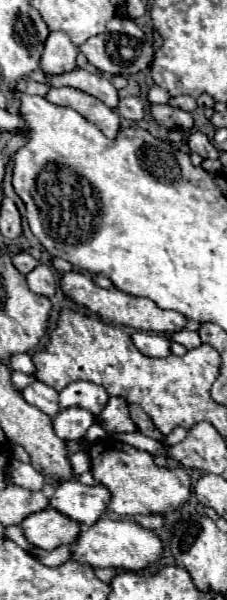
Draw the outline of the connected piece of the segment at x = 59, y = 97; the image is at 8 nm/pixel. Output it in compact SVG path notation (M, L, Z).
M50 87L50 91L44 97L46 101L62 107L70 107L78 111L84 119L94 123L108 139L116 137L120 129L120 117L114 109L106 107L100 99L94 99L92 95L86 95L84 91L72 89L72 87Z

